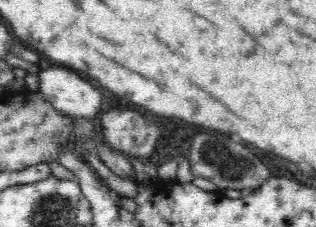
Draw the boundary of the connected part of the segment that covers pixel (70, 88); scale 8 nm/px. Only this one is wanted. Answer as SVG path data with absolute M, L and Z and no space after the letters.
M52 69L40 70L38 75L39 83L37 91L42 94L42 97L53 105L54 109L66 116L72 118L86 118L96 117L100 115L100 105L102 105L102 93L98 89L94 89L89 82L80 79L76 72L66 71L66 69Z

